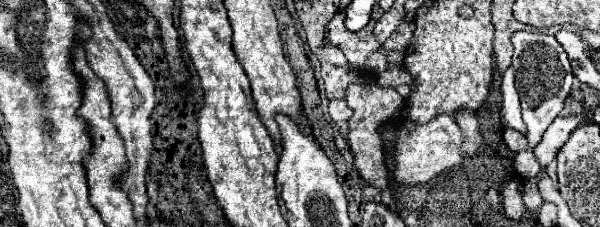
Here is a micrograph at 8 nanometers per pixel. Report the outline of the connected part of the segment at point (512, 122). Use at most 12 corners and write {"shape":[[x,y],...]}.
{"shape":[[515,72],[503,76],[501,124],[525,134],[519,94],[513,84]]}

